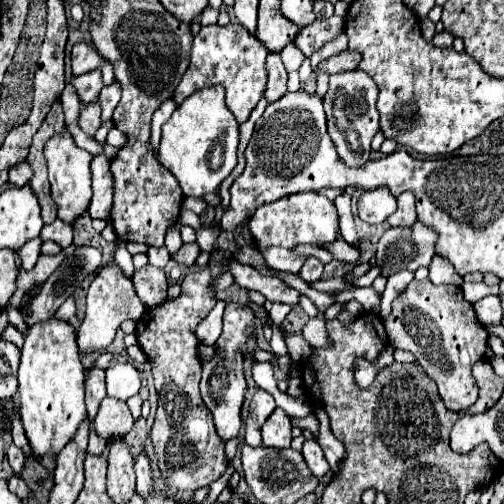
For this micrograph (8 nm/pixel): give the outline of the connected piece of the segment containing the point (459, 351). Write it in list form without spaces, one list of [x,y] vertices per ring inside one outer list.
[[[427,278],[421,282],[413,280],[393,302],[393,312],[383,324],[389,344],[417,358],[419,366],[437,384],[449,410],[463,412],[477,400],[477,382],[471,368],[485,356],[489,334],[479,324],[473,306],[463,298],[459,286],[435,286]]]

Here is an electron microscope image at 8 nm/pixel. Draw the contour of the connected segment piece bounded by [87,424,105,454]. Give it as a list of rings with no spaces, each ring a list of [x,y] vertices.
[[[91,424],[91,434],[89,434],[88,449],[87,453],[89,454],[101,454],[105,448],[105,440],[99,438],[93,430],[93,424]]]

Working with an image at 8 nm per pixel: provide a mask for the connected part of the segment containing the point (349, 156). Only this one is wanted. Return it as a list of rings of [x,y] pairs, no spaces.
[[[351,70],[329,78],[329,90],[323,98],[327,114],[327,130],[335,140],[339,156],[349,164],[363,164],[371,152],[371,138],[379,130],[379,112],[375,108],[377,86],[365,72]]]

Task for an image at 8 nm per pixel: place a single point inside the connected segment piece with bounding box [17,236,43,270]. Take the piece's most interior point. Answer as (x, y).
(30, 252)

